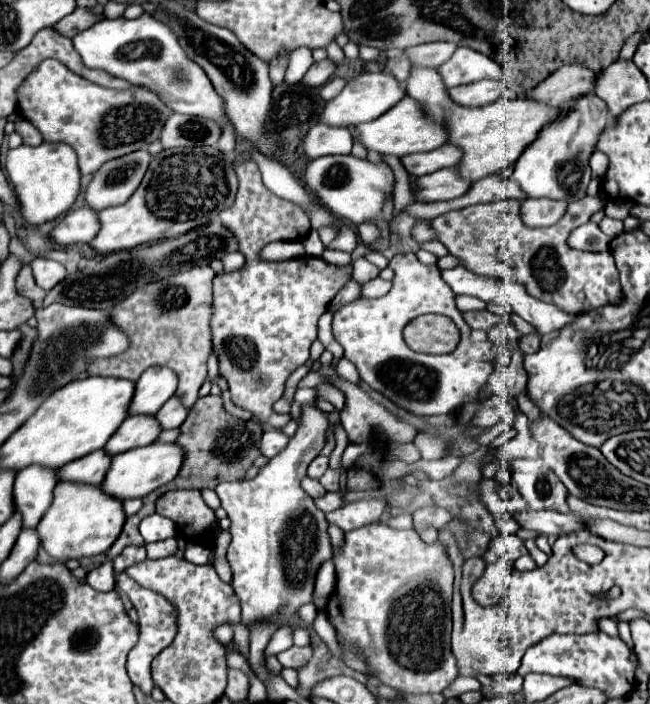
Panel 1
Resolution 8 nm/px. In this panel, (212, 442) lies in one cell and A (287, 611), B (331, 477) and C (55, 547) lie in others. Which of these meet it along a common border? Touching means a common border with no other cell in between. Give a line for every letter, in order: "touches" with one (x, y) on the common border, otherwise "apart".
A: touches (227, 481)
B: apart
C: touches (118, 535)

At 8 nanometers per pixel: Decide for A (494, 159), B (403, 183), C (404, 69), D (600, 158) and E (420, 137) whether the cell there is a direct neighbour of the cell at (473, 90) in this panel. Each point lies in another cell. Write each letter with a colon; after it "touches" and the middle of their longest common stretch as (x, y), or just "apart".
A: touches (469, 106)
B: apart
C: apart
D: apart
E: apart

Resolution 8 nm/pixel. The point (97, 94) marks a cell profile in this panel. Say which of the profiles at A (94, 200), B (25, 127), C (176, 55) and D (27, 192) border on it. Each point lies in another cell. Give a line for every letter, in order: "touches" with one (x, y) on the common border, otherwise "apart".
A: touches (118, 157)
B: touches (34, 126)
C: touches (156, 94)
D: touches (72, 148)

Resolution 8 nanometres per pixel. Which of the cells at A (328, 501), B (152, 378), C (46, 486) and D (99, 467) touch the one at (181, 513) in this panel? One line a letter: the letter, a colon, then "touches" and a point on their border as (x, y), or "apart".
A: apart
B: apart
C: apart
D: apart

